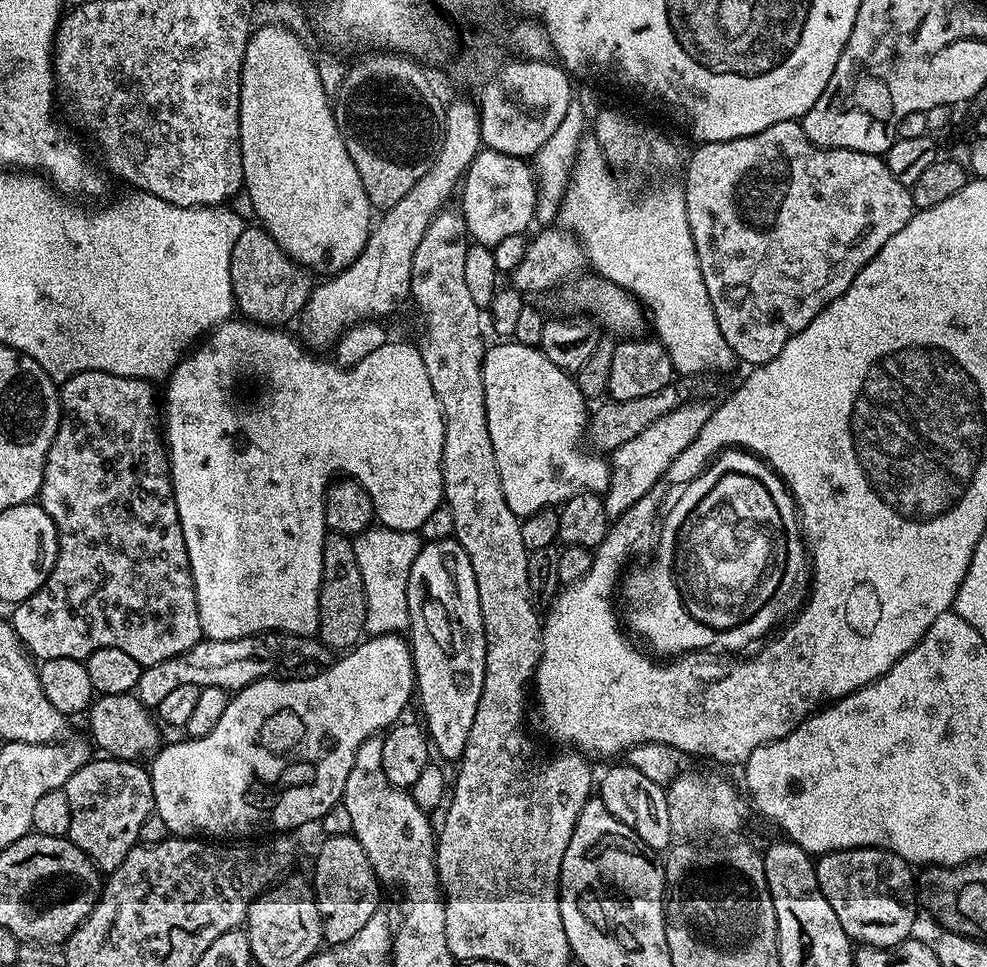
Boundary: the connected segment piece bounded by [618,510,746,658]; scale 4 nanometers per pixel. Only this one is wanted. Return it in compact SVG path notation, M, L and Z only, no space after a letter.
M666 510L660 524L662 537L658 540L657 558L652 564L642 568L629 567L623 573L618 586L618 614L621 623L631 635L636 634L646 639L651 648L649 651L660 658L676 658L694 651L724 650L726 654L737 653L734 651L745 648L744 641L719 640L717 630L696 621L684 604L671 562L677 546L676 533L683 524L681 520L672 520L672 513Z

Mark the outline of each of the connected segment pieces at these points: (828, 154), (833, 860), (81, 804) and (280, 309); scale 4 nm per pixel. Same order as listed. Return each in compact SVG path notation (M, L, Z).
M787 120L786 122L778 122L774 126L770 126L766 130L762 130L753 136L743 136L737 140L727 140L726 142L714 142L713 144L700 144L697 152L688 160L688 169L684 172L684 184L682 183L682 191L684 201L686 202L686 218L690 222L690 234L694 238L694 246L698 254L698 262L702 266L702 282L706 282L706 294L710 294L710 302L714 306L714 314L718 318L718 326L722 330L722 338L726 338L726 342L730 346L730 350L734 350L737 361L748 363L748 366L759 366L770 362L770 358L774 358L782 350L782 346L786 346L786 342L790 342L790 338L794 334L798 334L802 330L806 330L806 326L810 326L810 322L823 310L830 302L834 302L838 297L850 286L850 282L854 282L854 278L866 266L866 262L870 262L870 258L874 258L874 254L878 254L878 250L882 250L882 246L886 242L890 242L890 238L894 238L894 234L898 234L898 230L902 230L902 226L906 226L906 222L910 222L910 218L914 215L914 205L912 203L912 194L909 185L898 182L898 178L894 178L894 174L890 174L888 169L888 161L884 156L875 156L874 154L862 154L858 150L842 150L841 148L820 148L817 144L812 144L810 138L806 138L804 133L804 125L800 120Z
M848 848L844 852L827 852L815 861L815 866L818 886L834 914L838 914L838 922L842 922L849 940L870 948L889 948L913 935L918 896L914 891L914 872L907 860L884 848Z
M111 758L89 759L87 764L72 775L64 783L66 798L70 798L70 830L68 839L82 850L92 860L94 867L101 873L110 874L122 866L122 858L130 854L130 850L141 843L140 831L148 819L153 819L156 803L154 802L154 790L149 769L143 763L131 760L113 760Z
M245 226L242 234L238 234L238 242L234 242L234 250L230 254L230 282L232 283L232 298L239 315L253 324L266 324L269 326L284 326L288 319L299 317L304 309L305 302L314 287L311 275L295 260L291 260L280 249L278 242L269 232L259 226Z

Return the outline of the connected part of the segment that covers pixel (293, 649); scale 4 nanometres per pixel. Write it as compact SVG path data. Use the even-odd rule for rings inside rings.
M288 630L257 632L255 636L243 636L233 640L210 640L201 638L190 650L166 662L141 671L134 689L134 695L150 710L159 709L162 698L166 698L177 686L198 686L199 688L222 688L229 694L235 694L241 688L250 686L259 680L295 680L313 675L314 668L325 663L327 651L318 640L303 640L300 636L291 636ZM304 657L310 660L314 668L304 664Z

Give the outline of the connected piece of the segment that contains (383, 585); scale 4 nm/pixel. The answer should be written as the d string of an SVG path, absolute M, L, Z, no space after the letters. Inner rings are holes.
M373 526L355 537L353 544L355 558L362 573L363 589L366 590L365 633L373 636L403 633L409 627L407 602L409 570L424 545L420 534L417 531L394 531L391 526Z

